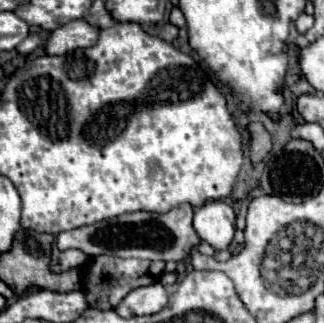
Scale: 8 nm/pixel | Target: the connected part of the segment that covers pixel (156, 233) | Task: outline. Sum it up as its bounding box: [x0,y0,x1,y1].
[57,204,201,262]

